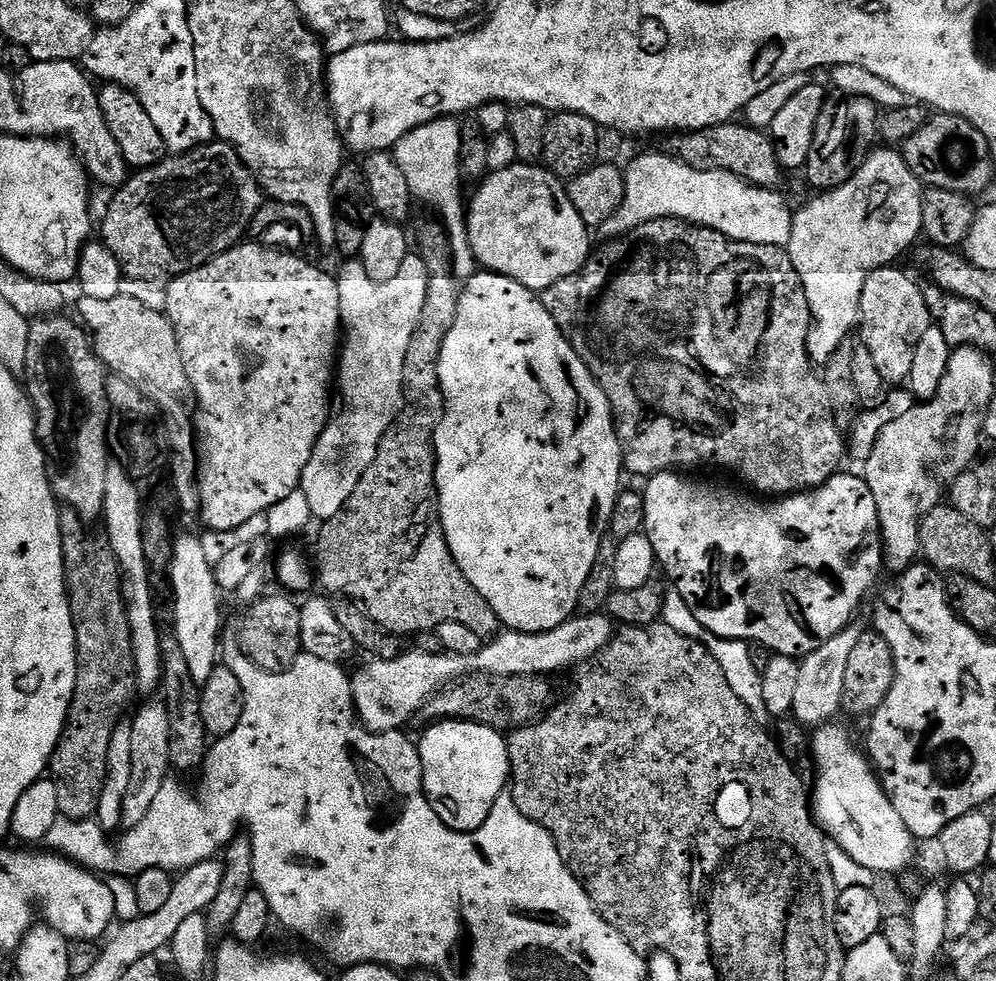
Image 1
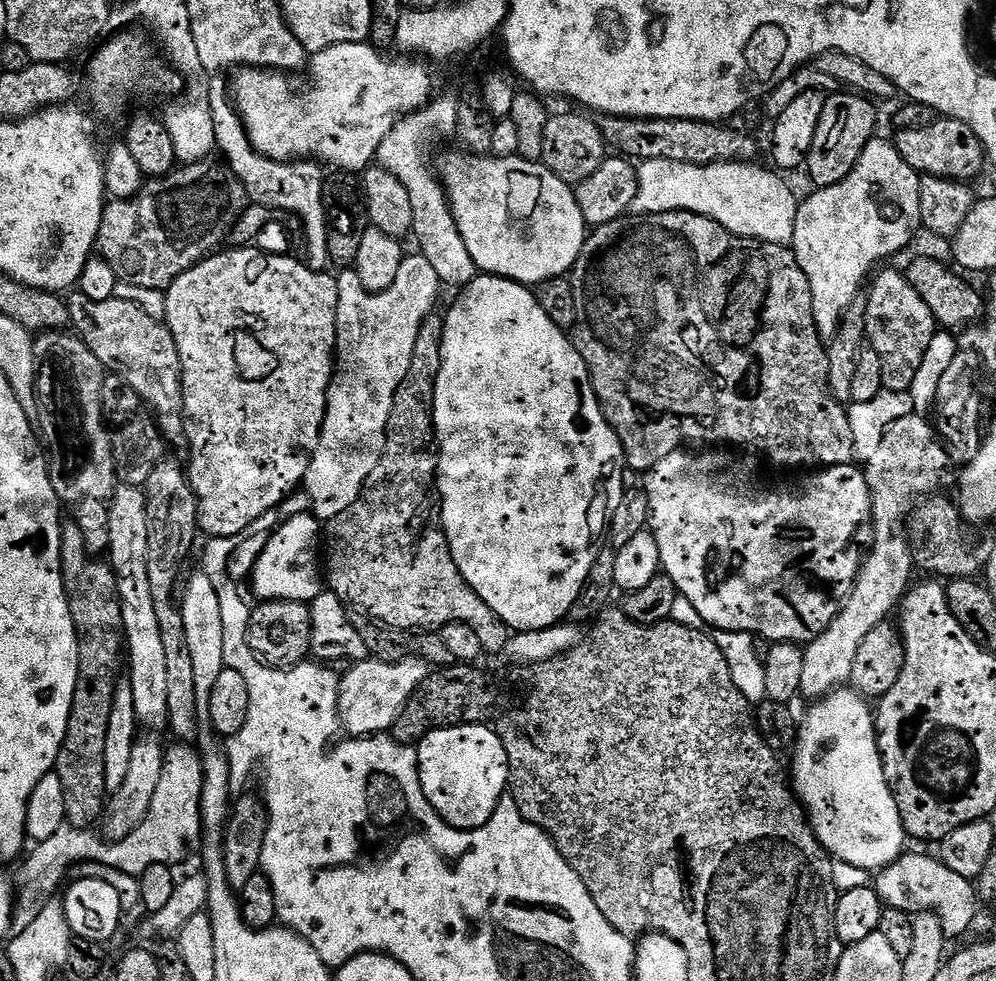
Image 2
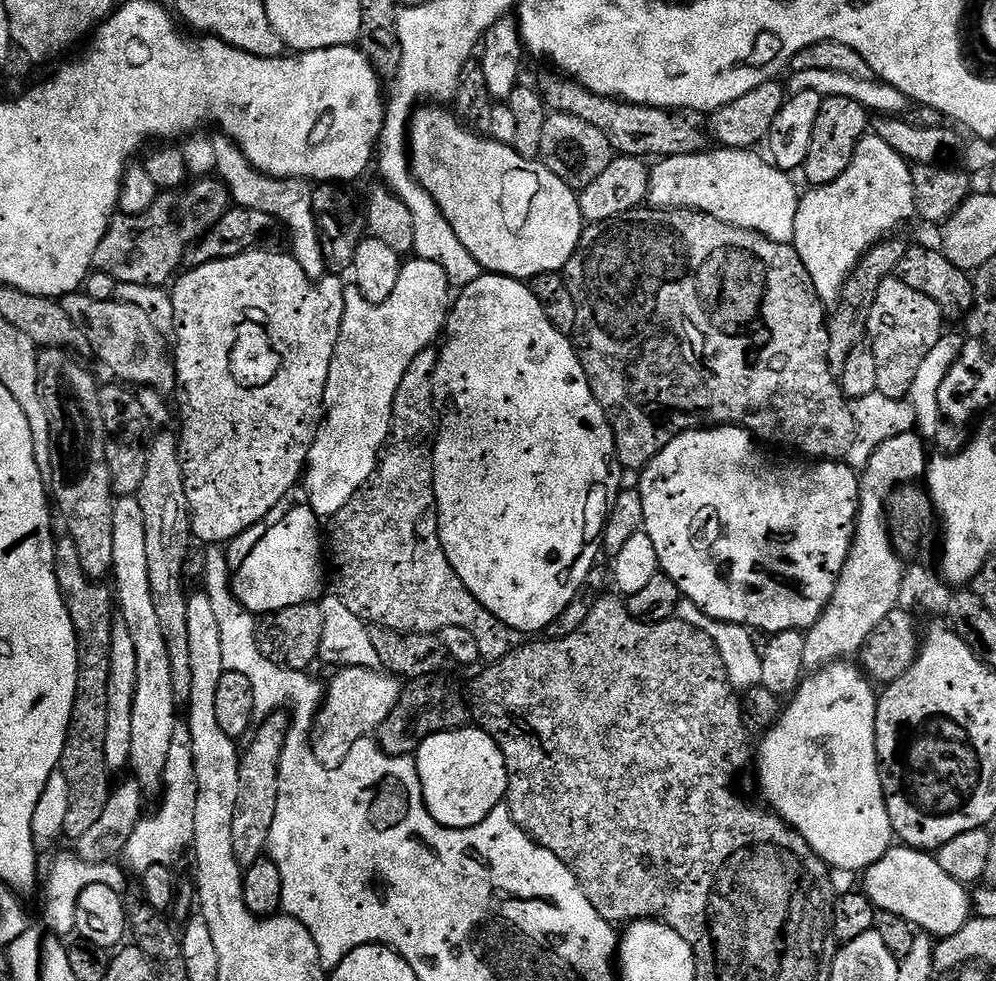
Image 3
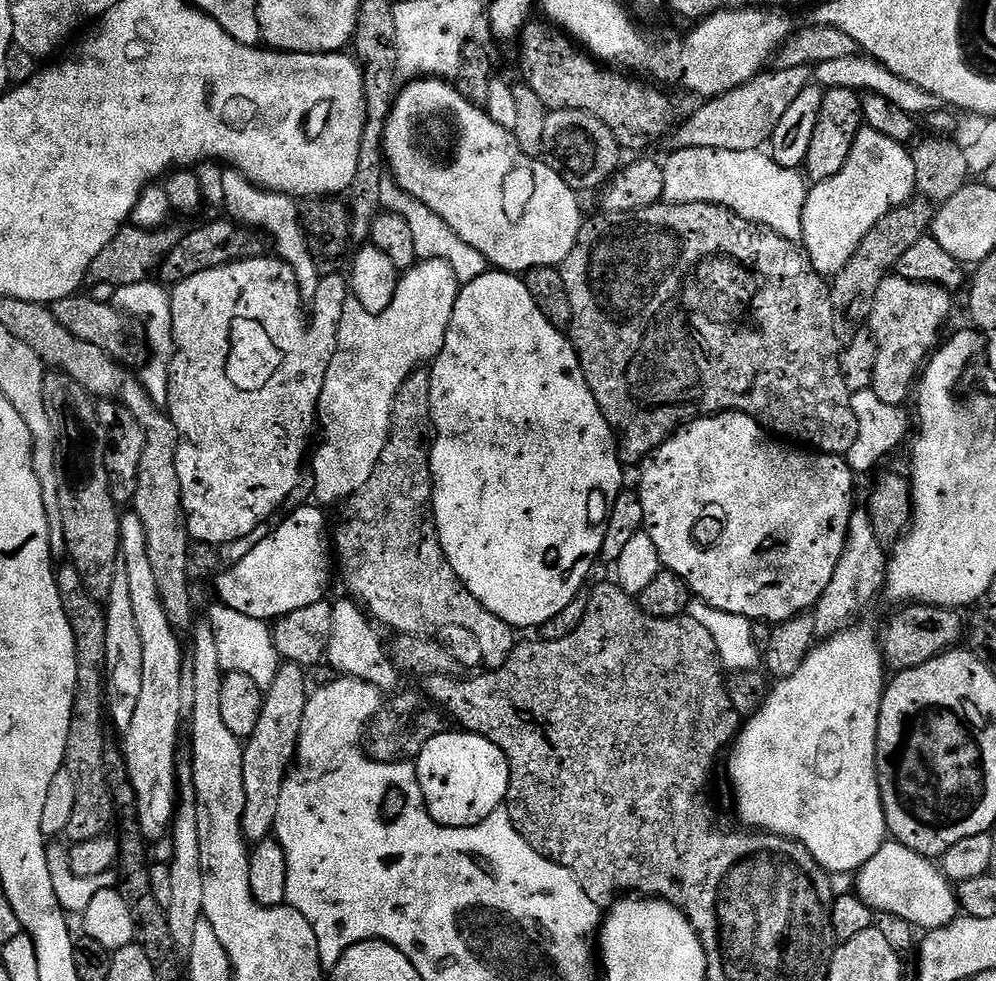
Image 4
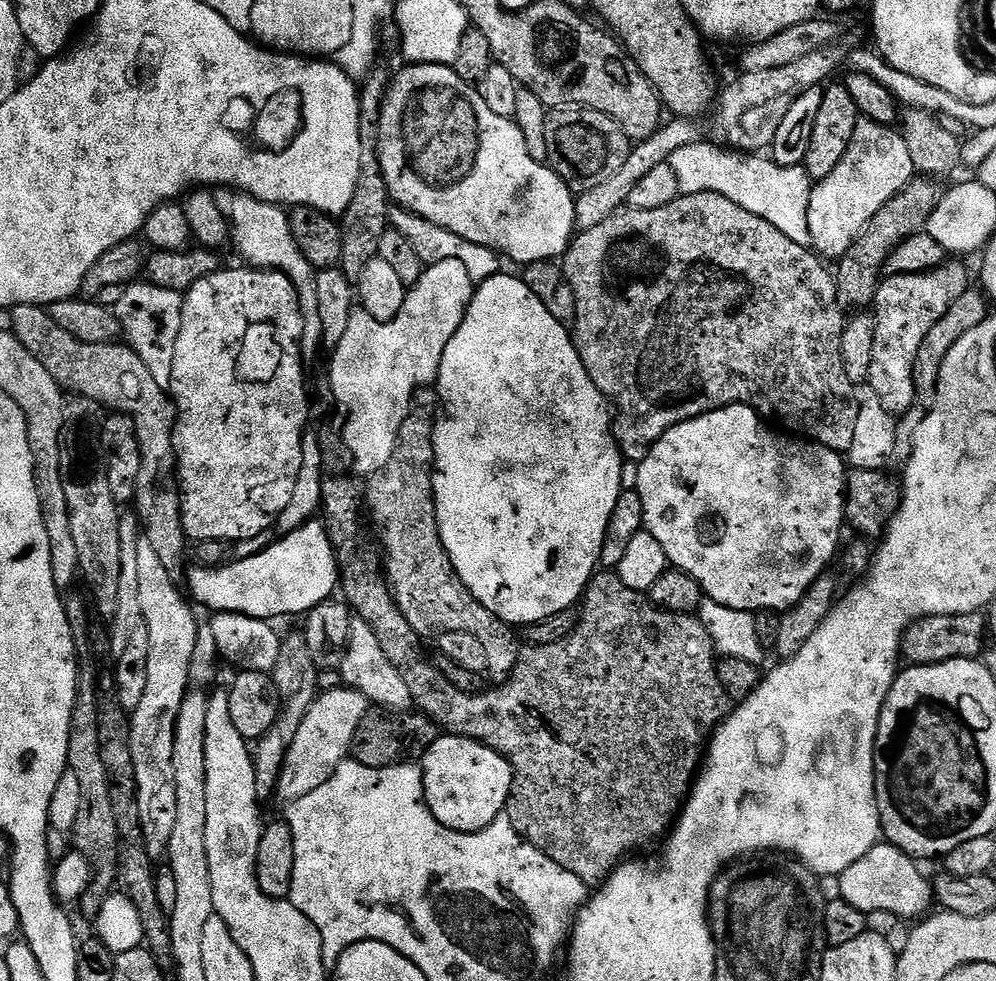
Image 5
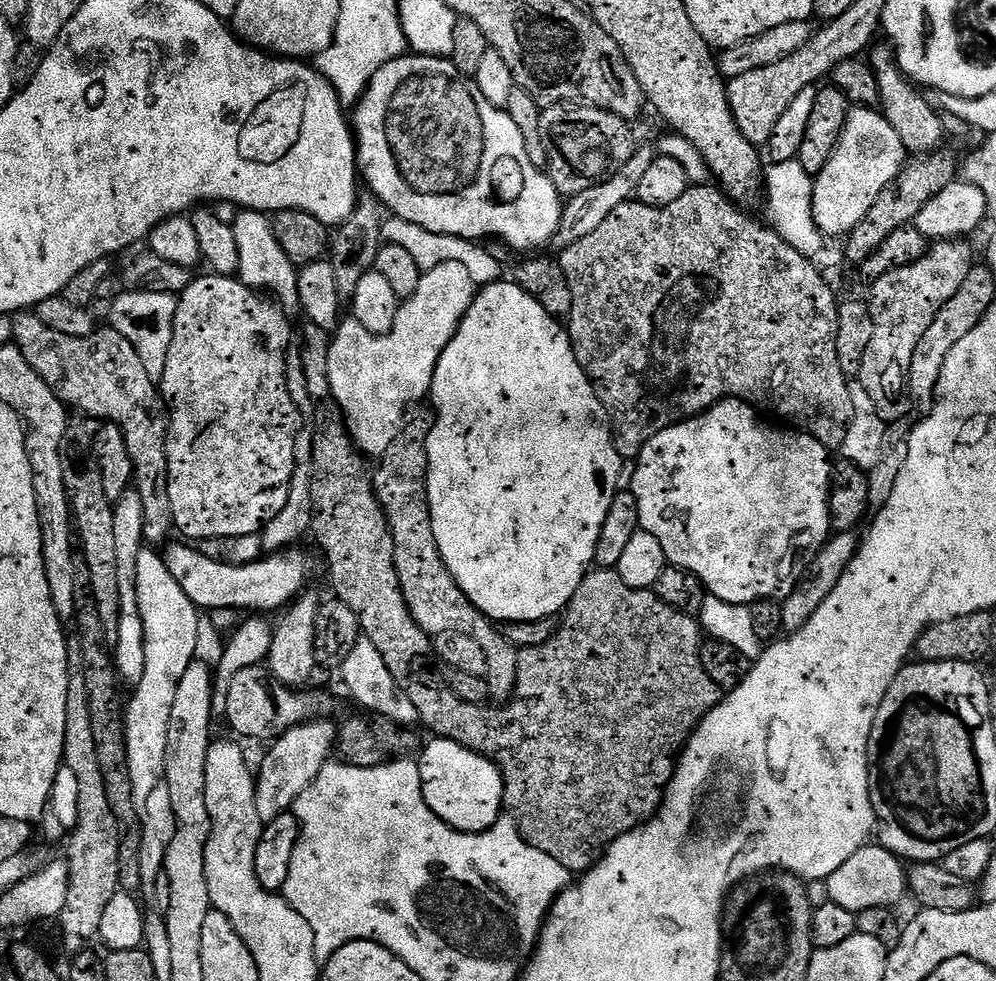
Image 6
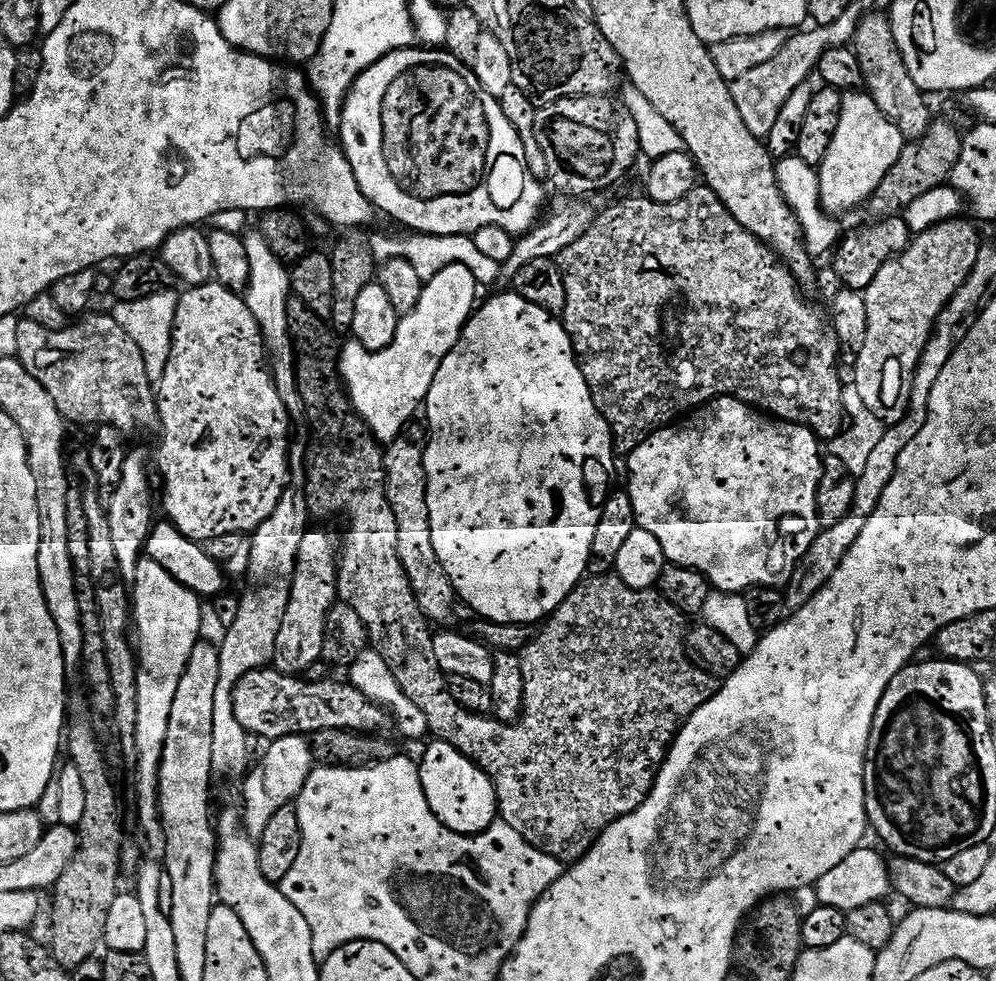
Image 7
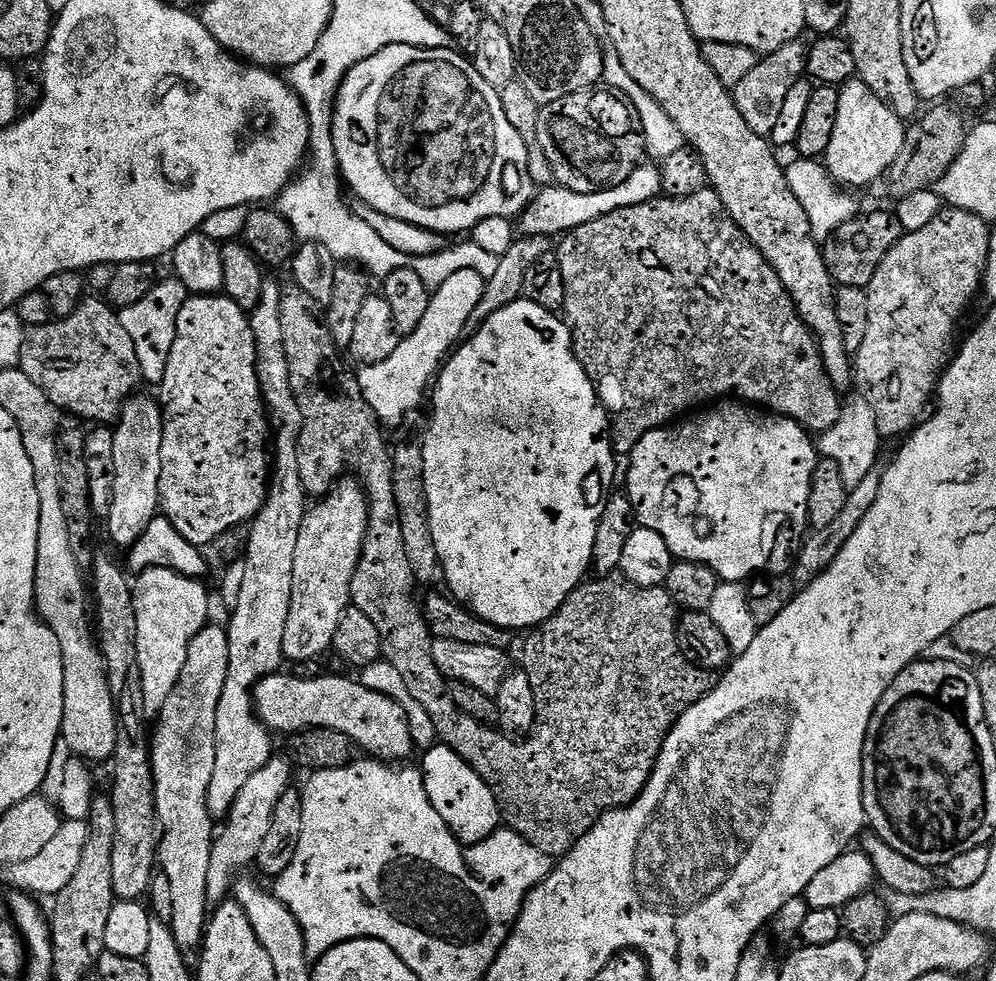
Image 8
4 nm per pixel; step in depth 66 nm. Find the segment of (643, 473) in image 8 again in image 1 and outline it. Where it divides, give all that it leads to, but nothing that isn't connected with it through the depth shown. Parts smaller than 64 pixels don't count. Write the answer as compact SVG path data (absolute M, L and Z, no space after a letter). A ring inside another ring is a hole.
M673 470L670 472L659 472L658 475L651 477L647 481L648 484L642 488L642 495L644 497L644 532L650 538L650 546L654 546L654 554L656 555L656 563L664 572L673 580L674 590L678 594L682 594L682 598L686 598L686 606L690 606L690 610L694 614L694 618L698 618L698 622L702 622L702 626L706 626L706 630L710 630L716 636L721 636L724 640L743 640L747 643L761 643L762 646L768 647L769 650L778 656L795 656L803 658L809 656L814 650L818 650L818 646L822 646L830 638L837 636L839 632L844 631L853 623L852 612L856 612L860 608L860 603L864 600L864 595L872 588L872 583L880 576L880 571L885 571L886 561L884 558L884 542L880 538L880 519L878 518L878 502L874 502L874 494L870 494L870 486L866 486L863 475L856 474L856 476L844 476L845 474L837 474L831 476L824 484L818 485L817 488L789 494L783 498L772 498L767 502L768 504L759 504L756 500L751 500L748 496L743 496L740 492L731 492L728 488L719 488L716 484L703 484L700 480L691 480L691 475L681 474L679 471Z

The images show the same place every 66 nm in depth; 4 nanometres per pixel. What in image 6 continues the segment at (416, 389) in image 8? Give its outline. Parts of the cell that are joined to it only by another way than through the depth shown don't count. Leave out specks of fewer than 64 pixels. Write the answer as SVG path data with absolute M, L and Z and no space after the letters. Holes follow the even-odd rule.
M446 262L442 266L434 266L434 270L423 273L418 282L418 290L413 294L413 296L407 297L401 303L400 309L397 312L397 321L394 322L393 329L387 334L387 336L372 335L362 328L362 326L353 318L348 318L343 321L335 329L334 335L331 337L328 346L328 377L330 378L330 390L332 391L331 399L336 400L338 407L344 411L344 416L342 415L343 423L348 429L348 435L351 436L353 444L356 445L357 449L365 457L371 458L371 456L376 456L375 458L383 458L393 451L394 445L392 443L396 440L396 435L400 432L400 423L404 420L404 411L411 406L415 400L420 400L429 395L432 391L432 379L434 378L434 370L438 366L440 361L440 356L446 350L446 346L454 338L454 334L460 328L460 324L464 320L464 316L468 312L468 308L471 306L474 299L474 285L472 279L470 278L470 270L466 270L466 266L461 266L458 262Z

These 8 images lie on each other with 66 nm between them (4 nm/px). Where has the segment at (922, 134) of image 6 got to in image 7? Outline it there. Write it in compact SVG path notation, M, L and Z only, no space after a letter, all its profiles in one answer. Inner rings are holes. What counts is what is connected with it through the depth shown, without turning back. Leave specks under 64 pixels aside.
M882 12L866 16L856 32L852 49L861 63L864 88L874 98L878 108L898 126L899 132L907 141L921 137L929 129L932 114L925 93L910 78L909 70L906 69L905 60L894 38L891 19Z

